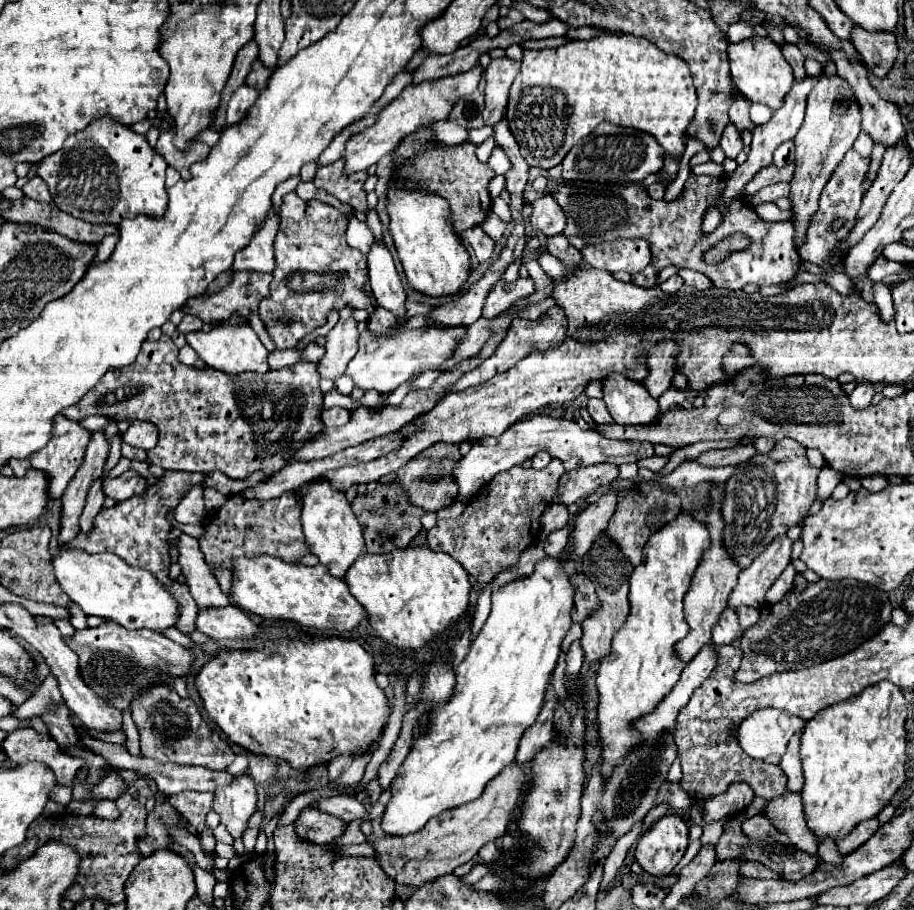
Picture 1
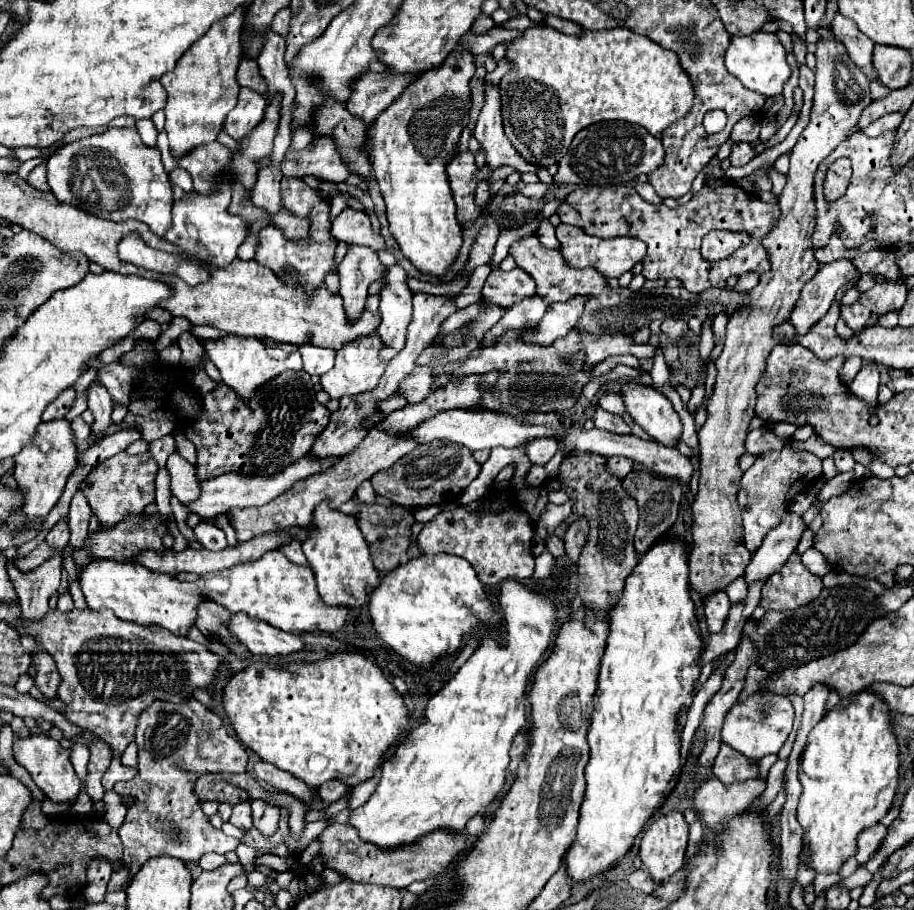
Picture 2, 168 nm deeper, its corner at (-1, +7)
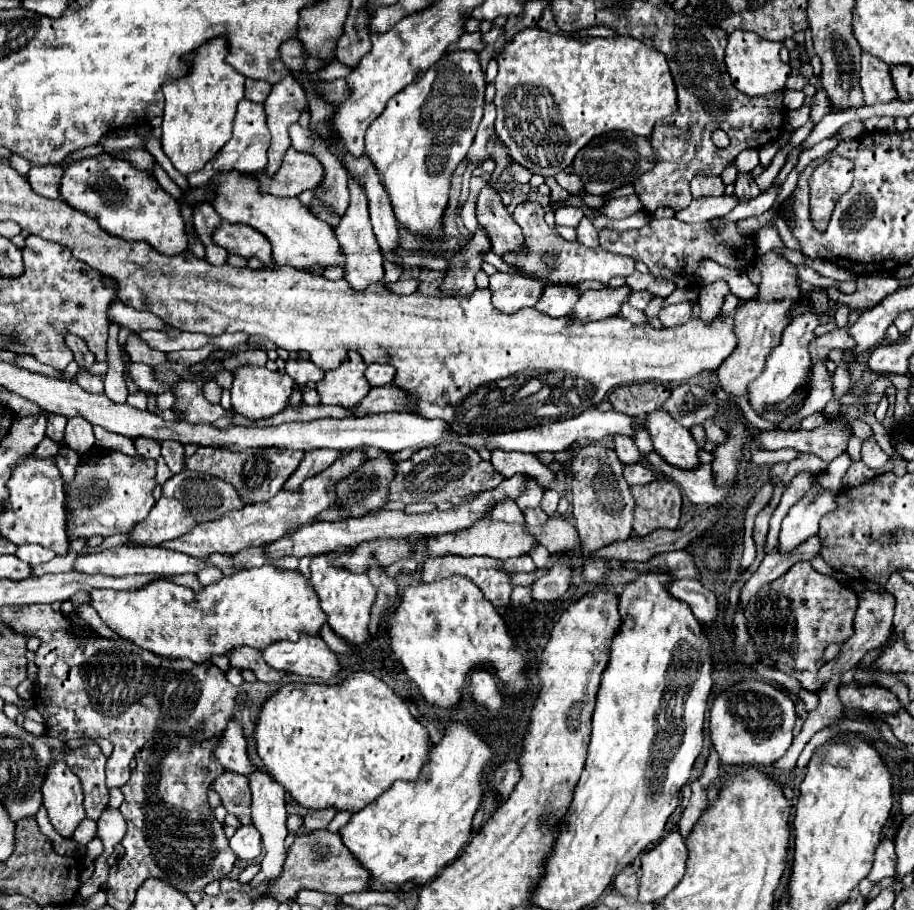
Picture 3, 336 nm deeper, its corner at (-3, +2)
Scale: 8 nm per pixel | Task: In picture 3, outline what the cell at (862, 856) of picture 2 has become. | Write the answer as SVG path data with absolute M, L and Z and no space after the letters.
M882 839L878 849L876 849L876 855L874 855L874 867L868 875L868 879L872 883L884 879L884 877L892 877L896 875L896 853L894 853L894 843L888 841L888 839Z

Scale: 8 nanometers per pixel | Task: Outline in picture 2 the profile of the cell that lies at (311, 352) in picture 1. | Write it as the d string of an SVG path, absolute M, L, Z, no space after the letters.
M226 334L218 340L202 340L202 348L208 354L208 358L216 364L216 368L222 374L224 384L234 388L240 396L252 396L254 390L262 384L266 384L270 378L284 370L303 370L302 357L299 350L292 352L285 360L278 361L268 358L266 346L260 338L244 338L244 336L234 336Z

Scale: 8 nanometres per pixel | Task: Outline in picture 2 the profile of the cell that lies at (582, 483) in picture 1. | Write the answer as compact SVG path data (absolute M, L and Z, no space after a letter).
M608 458L606 460L606 468L610 470L610 474L614 474L614 476L618 476L620 480L632 470L632 460L628 460L628 458Z

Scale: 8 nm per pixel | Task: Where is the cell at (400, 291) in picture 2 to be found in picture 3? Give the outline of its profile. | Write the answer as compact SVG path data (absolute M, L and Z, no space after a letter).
M372 363L368 365L366 369L366 379L372 387L382 387L382 385L388 385L394 377L394 367L392 365L380 365L380 363Z

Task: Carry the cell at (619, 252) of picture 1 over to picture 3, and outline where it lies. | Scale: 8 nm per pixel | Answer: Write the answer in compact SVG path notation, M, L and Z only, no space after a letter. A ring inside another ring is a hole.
M524 201L514 209L514 215L512 215L518 221L518 225L524 233L524 247L520 251L506 251L502 255L502 261L508 263L510 267L518 269L522 275L540 279L542 283L548 281L552 285L564 285L564 283L574 283L576 285L576 283L582 283L586 279L608 283L616 275L628 277L630 273L634 273L634 261L626 255L608 253L602 247L588 249L578 241L566 241L562 237L550 237L550 241L546 243L544 231L550 231L550 229L546 225L540 225L540 221L544 221L540 217L540 211L544 211L540 203ZM518 257L520 257L520 263L518 263Z

